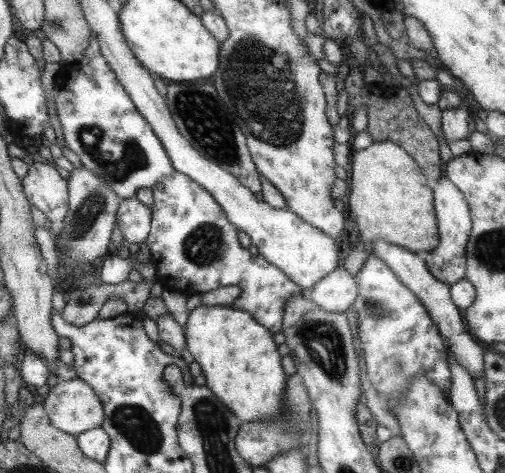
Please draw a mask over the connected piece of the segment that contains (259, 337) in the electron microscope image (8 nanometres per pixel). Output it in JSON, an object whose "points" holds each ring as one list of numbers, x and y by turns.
{"points":[[200,304,189,313,187,320,187,348,201,366,207,380,205,386,239,416,242,424,282,418,286,374,270,331,248,311,231,306]]}

